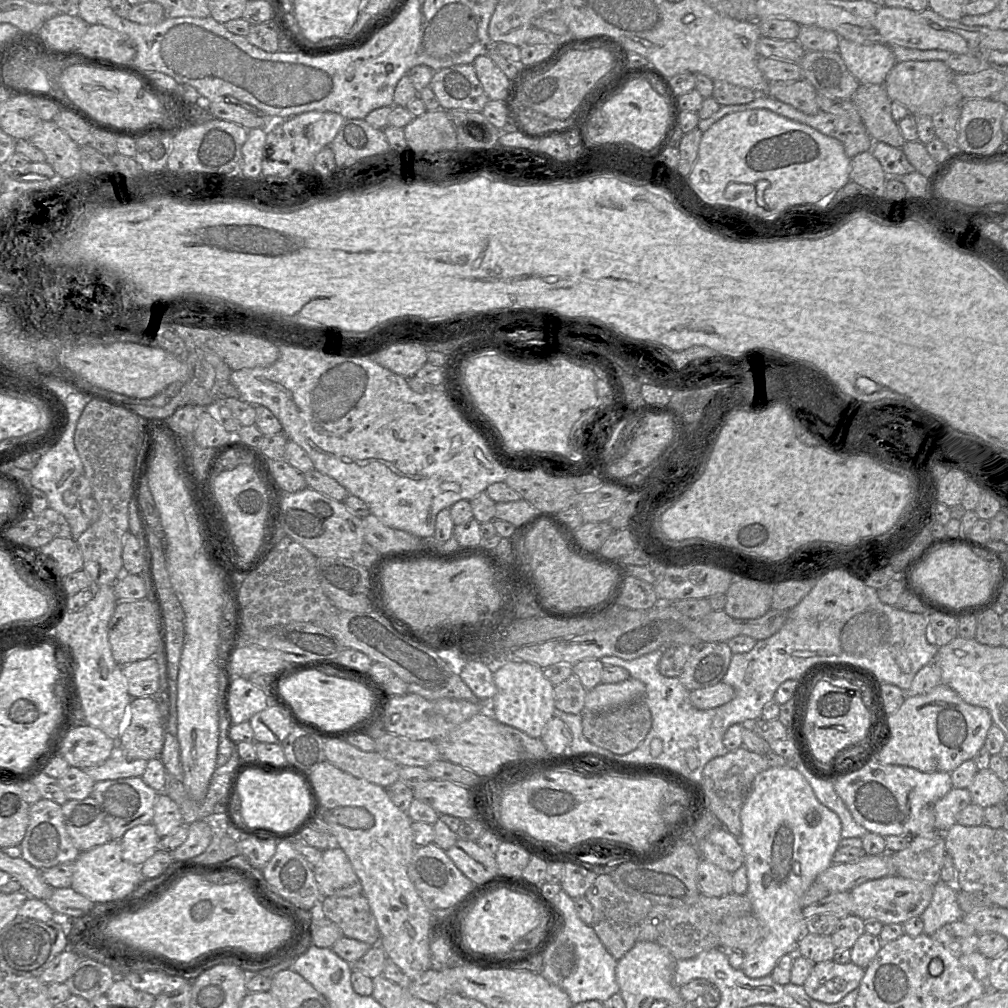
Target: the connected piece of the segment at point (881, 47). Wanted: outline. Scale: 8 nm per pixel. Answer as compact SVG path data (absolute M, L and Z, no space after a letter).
M840 38L838 52L860 84L884 85L897 63L890 47L884 44L859 44Z

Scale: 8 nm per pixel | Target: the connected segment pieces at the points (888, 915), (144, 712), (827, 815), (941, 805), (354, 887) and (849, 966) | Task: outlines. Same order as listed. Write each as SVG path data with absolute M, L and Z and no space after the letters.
M886 876L867 881L850 891L854 902L854 915L863 920L876 919L884 925L903 924L907 920L921 916L929 906L934 886L921 881L899 876Z
M153 696L132 698L118 745L129 758L159 758L164 745L164 717Z
M770 767L760 772L754 779L750 792L743 804L740 813L740 820L742 824L741 834L738 837L739 843L742 846L744 854L744 864L747 868L748 888L746 896L749 899L752 906L752 914L760 921L765 928L765 937L754 948L748 949L743 953L742 971L749 978L761 978L771 974L777 961L785 954L796 953L795 947L799 939L804 934L811 934L806 930L806 919L802 913L801 898L807 891L807 889L814 883L817 876L831 866L832 858L842 839L841 837L841 821L836 813L823 805L815 796L813 789L804 776L794 767Z
M952 788L934 805L935 829L938 833L947 832L957 824L958 813L972 803L968 789Z
M331 845L323 850L322 858L314 868L314 877L323 897L351 897L363 894L363 886L356 875L345 852L337 845Z
M832 960L820 962L814 964L803 988L812 999L834 1004L851 991L858 989L864 974L865 969L852 962L846 964Z

